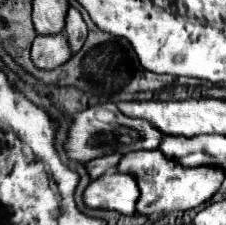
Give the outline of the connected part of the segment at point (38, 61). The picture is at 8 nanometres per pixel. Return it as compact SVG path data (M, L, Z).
M64 34L54 36L36 36L32 42L30 58L38 70L54 70L68 62L70 46Z

